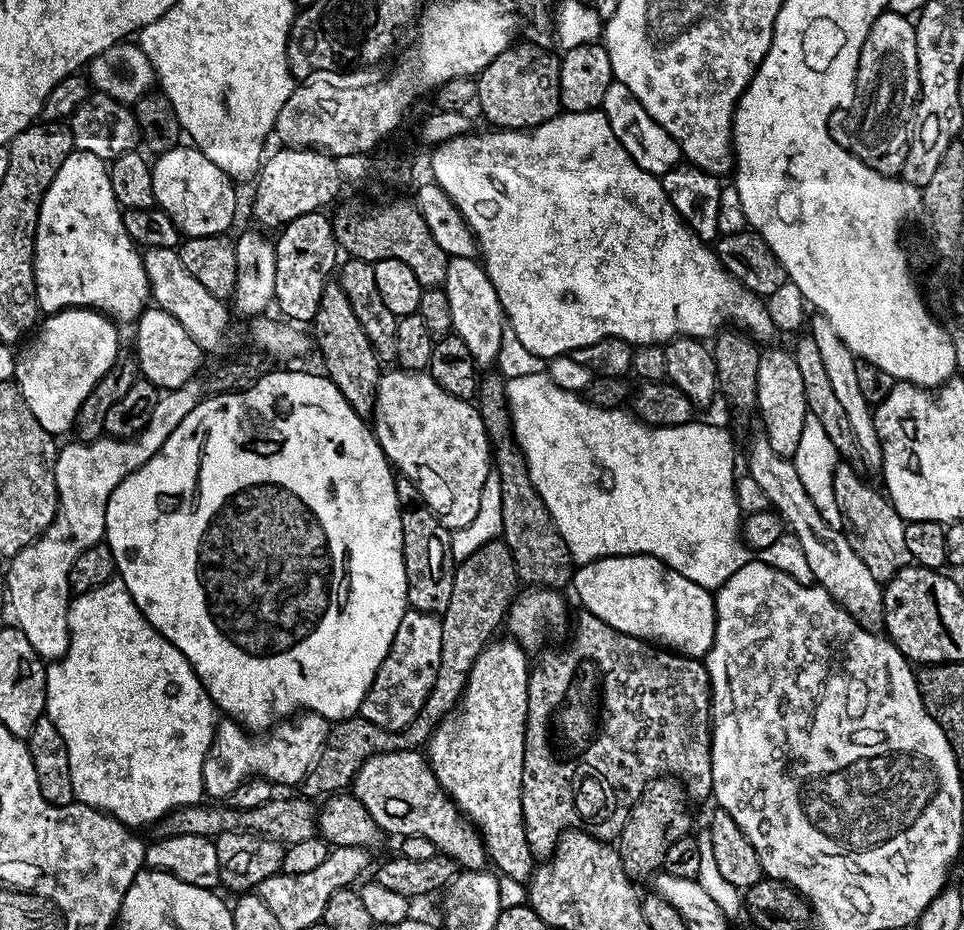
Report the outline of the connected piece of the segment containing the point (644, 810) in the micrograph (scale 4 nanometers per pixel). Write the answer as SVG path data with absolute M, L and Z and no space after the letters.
M665 774L652 781L630 810L628 821L618 837L618 851L622 866L629 877L651 877L663 869L666 850L678 842L678 838L689 835L692 829L692 812L688 793L679 780Z

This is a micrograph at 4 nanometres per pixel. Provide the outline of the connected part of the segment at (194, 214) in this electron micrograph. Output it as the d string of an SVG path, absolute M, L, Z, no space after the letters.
M177 146L151 161L155 207L166 213L185 237L218 236L227 233L236 216L233 181L195 146Z

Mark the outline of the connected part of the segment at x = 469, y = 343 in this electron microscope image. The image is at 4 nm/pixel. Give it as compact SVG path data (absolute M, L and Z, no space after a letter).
M468 256L451 257L447 264L447 274L442 285L449 299L453 333L465 342L472 359L479 366L493 365L501 348L506 313L497 298L497 290L490 282L488 272L476 259Z

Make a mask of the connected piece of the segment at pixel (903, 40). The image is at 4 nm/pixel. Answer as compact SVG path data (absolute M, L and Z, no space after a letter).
M884 11L870 26L856 71L856 98L847 109L848 117L834 135L838 143L857 156L870 170L896 176L906 162L912 113L920 98L920 67L916 26L909 17Z

